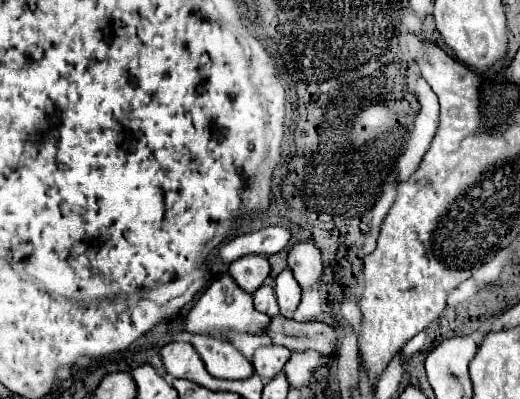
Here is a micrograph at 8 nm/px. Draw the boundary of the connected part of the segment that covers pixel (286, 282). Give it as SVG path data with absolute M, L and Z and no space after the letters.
M284 269L278 277L276 277L276 297L278 297L278 305L280 305L280 315L292 319L298 303L300 303L300 285L294 279L290 269Z

